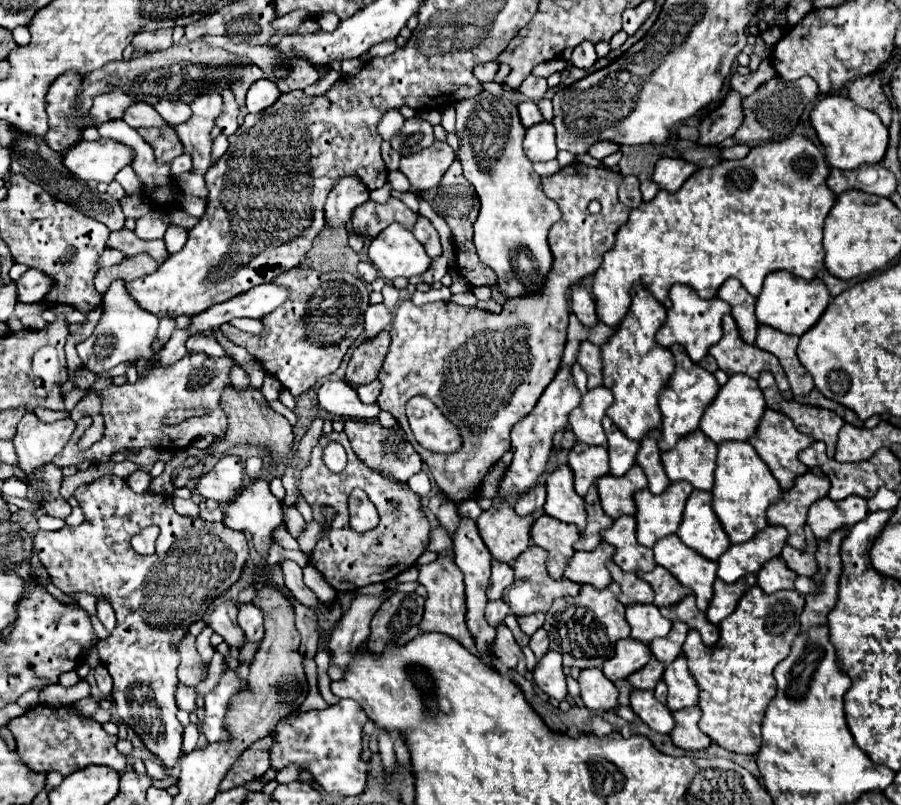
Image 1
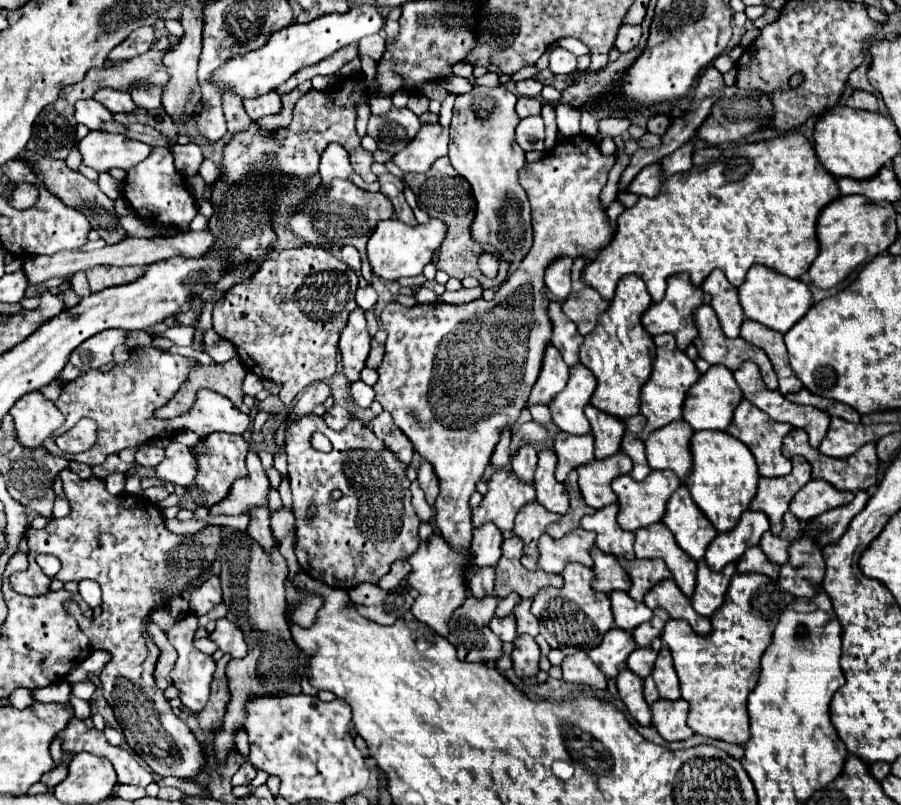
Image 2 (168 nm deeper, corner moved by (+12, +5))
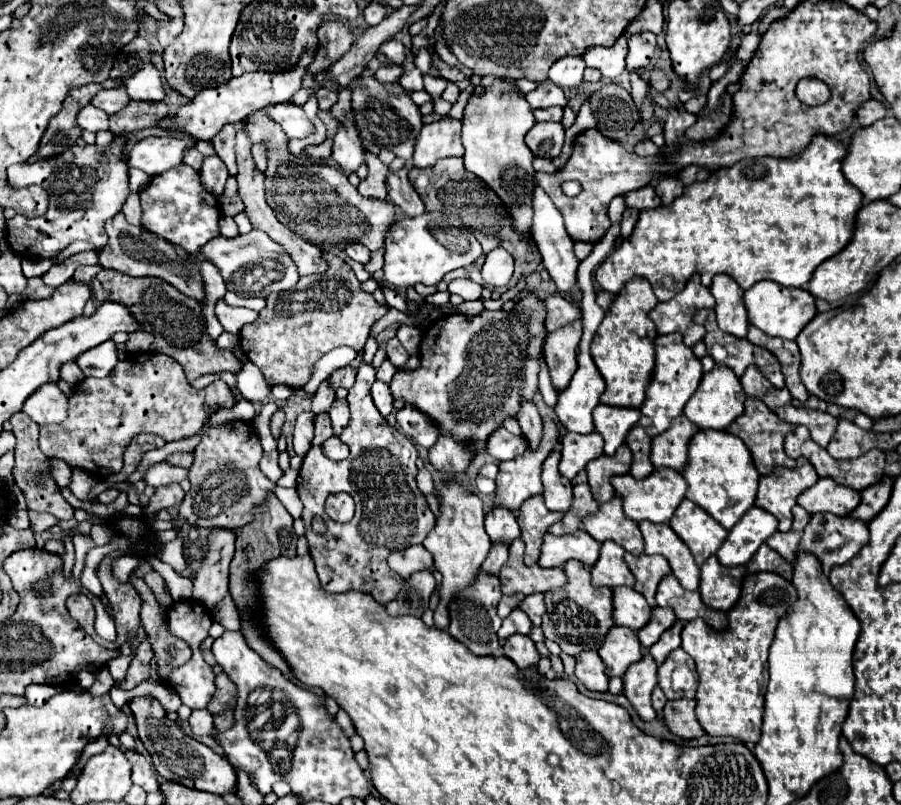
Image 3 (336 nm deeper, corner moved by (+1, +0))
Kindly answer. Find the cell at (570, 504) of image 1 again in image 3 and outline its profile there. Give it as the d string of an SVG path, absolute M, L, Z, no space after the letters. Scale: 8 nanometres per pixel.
M553 449L543 463L543 473L541 473L543 499L545 499L547 509L565 513L565 511L569 511L569 507L573 503L573 491L571 491L571 481L565 479L557 469L559 459L561 459L559 449Z

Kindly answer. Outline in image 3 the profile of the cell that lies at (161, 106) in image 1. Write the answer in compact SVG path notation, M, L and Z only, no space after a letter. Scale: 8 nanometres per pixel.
M147 63L133 77L125 79L125 87L127 87L127 93L131 99L163 101L163 97L165 97L165 89L163 89L159 71L153 67L153 63Z

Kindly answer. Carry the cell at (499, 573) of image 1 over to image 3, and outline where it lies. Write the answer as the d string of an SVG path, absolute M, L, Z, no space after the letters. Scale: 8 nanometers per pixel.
M491 507L485 515L485 529L491 541L505 541L507 545L519 537L519 523L513 511L505 511L505 507Z

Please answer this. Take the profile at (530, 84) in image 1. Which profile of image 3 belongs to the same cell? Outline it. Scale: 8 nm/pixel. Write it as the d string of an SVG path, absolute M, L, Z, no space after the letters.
M551 81L541 83L535 91L527 93L527 95L525 95L525 99L529 101L531 109L545 109L545 107L553 107L553 105L565 107L563 89L561 89L561 87L557 87L555 83L551 83Z

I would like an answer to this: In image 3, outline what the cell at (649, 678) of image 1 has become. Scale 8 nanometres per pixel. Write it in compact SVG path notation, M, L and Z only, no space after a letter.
M677 621L677 623L675 623L673 627L669 627L669 629L661 635L661 639L649 649L657 663L661 663L673 649L677 649L677 647L681 645L681 629L683 629L683 625L685 625L683 621Z

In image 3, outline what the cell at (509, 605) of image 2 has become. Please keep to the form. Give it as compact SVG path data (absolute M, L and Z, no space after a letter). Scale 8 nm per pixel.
M503 595L499 601L499 617L505 619L519 603L521 603L521 595Z

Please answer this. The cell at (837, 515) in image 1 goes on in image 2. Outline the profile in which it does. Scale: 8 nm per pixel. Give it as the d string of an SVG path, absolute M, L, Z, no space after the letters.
M810 480L792 498L790 512L800 522L808 522L826 510L838 508L842 504L850 504L852 498L854 498L852 492L840 492L840 490L834 490L834 486L830 486L828 482Z

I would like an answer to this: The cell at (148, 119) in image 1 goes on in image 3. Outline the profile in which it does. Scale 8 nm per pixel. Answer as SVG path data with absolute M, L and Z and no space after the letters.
M115 87L115 89L101 89L93 99L91 105L105 111L107 115L113 115L121 111L129 103L129 95L125 87Z

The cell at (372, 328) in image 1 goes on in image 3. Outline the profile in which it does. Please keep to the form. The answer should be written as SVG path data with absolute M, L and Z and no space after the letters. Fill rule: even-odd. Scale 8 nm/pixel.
M363 361L357 369L357 381L347 395L351 419L345 431L339 435L339 439L351 449L351 457L347 457L347 461L331 461L323 455L321 443L333 437L333 427L329 419L321 415L315 417L315 439L303 459L297 477L297 491L303 501L303 521L305 537L309 539L309 553L315 561L323 589L329 593L363 591L369 593L377 603L385 605L397 597L405 583L401 575L389 569L389 553L423 543L435 525L435 515L415 483L417 447L399 429L391 427L377 411L369 391L373 381L375 369ZM337 491L345 491L355 499L355 517L349 523L337 523L325 513L323 505L327 495ZM317 515L327 525L323 535L315 533L311 527L313 517Z

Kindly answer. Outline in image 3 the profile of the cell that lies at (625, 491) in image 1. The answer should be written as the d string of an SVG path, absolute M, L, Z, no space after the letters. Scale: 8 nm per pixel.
M621 445L613 457L601 455L601 457L587 463L585 469L587 469L587 475L589 475L593 499L597 503L605 503L615 495L615 491L611 487L611 477L629 473L631 461L633 461L633 455L631 455L629 447Z

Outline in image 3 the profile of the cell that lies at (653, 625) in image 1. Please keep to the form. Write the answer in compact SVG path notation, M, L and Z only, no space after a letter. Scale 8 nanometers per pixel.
M615 587L613 589L613 621L615 625L631 627L639 631L651 619L651 607L647 605L645 597L629 587Z

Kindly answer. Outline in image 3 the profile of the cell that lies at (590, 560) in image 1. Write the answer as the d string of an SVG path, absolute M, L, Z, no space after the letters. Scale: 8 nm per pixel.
M581 529L575 531L573 535L563 537L547 533L543 539L539 565L563 569L569 559L579 559L585 567L593 567L595 561L599 559L599 547L601 543L597 543L587 531Z

